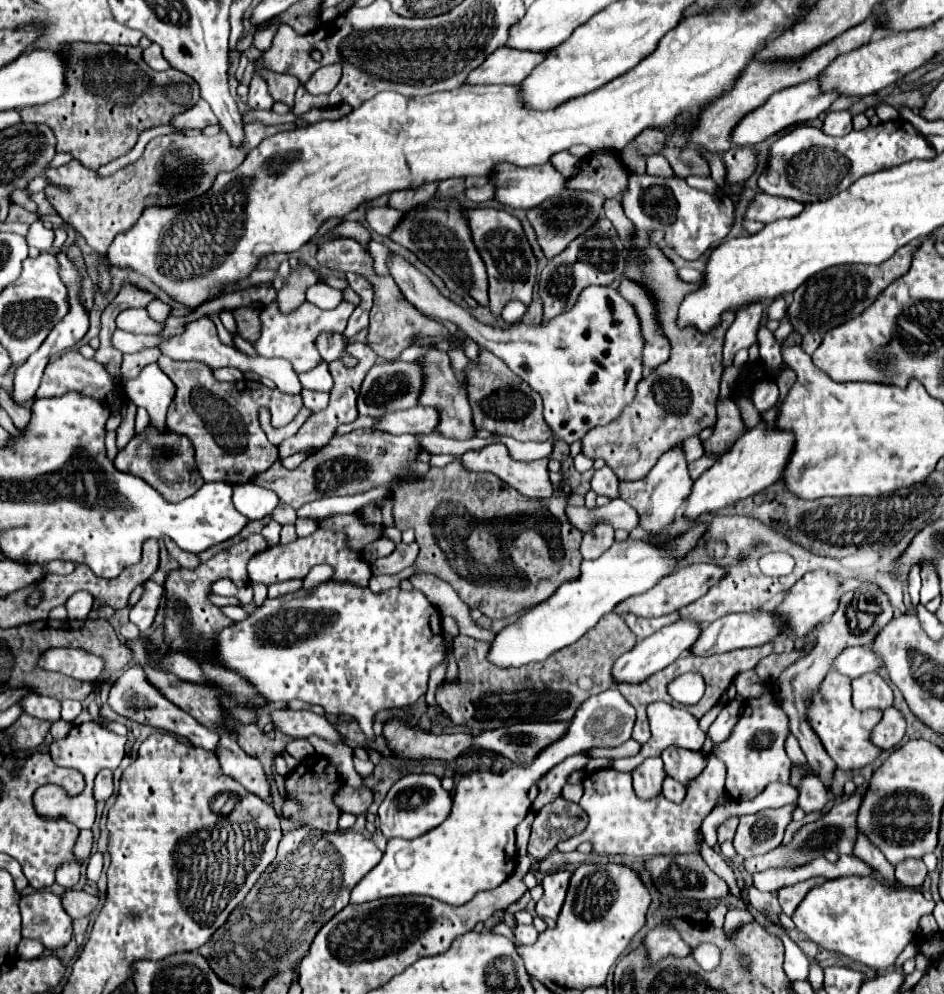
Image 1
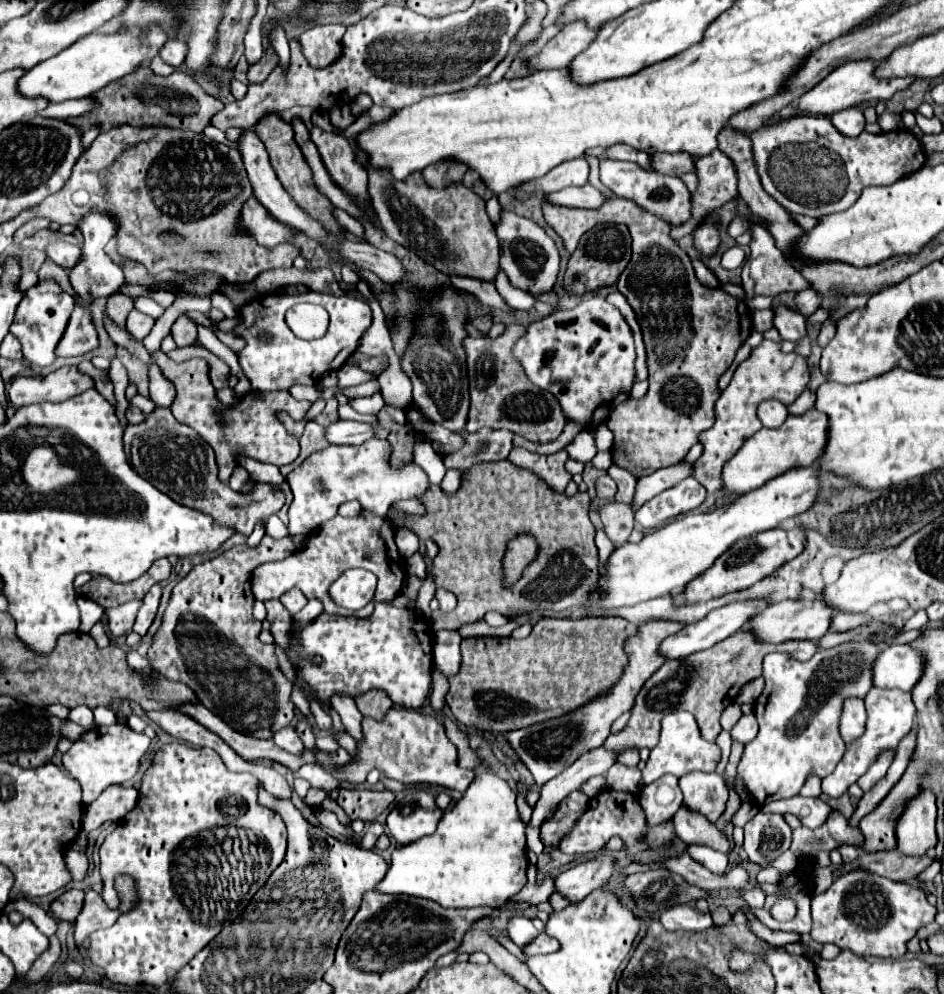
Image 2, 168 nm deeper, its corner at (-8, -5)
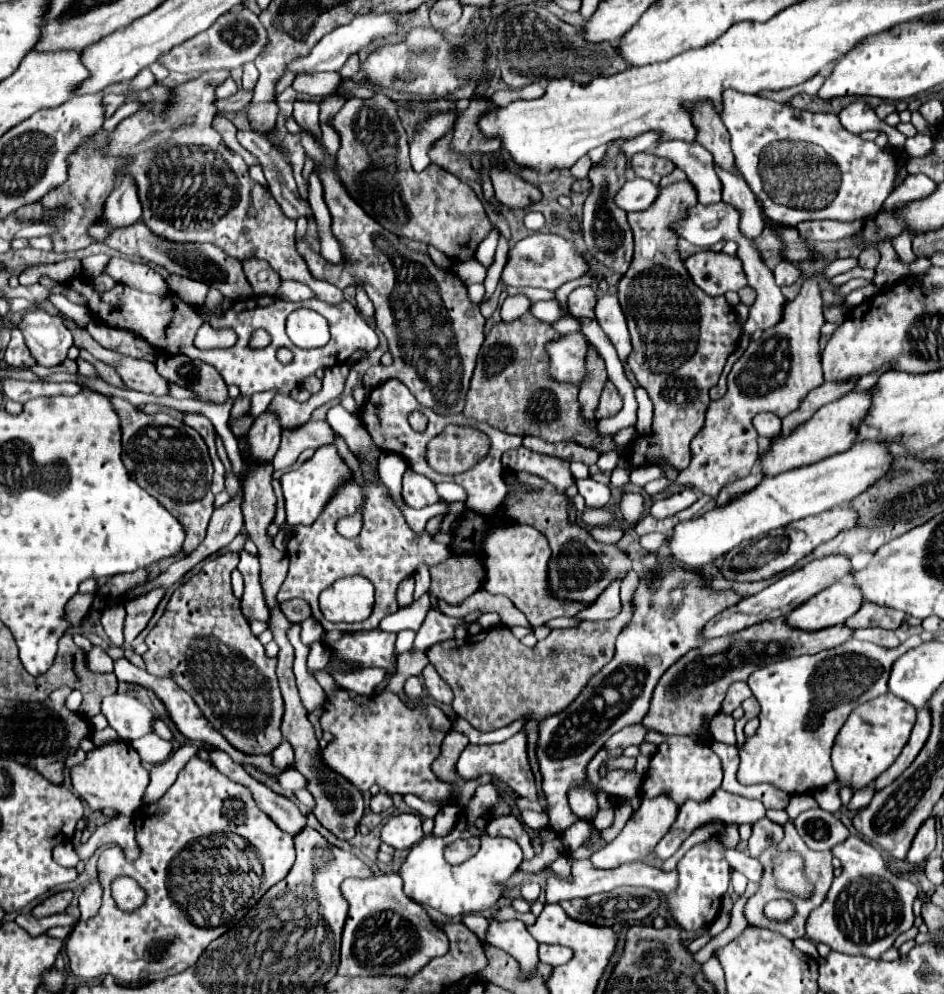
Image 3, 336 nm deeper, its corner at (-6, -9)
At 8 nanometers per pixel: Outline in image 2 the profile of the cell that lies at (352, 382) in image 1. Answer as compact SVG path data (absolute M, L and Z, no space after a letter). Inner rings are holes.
M306 423L306 429L304 429L304 435L300 439L300 457L294 461L300 463L302 459L306 459L308 455L316 453L316 451L322 451L324 447L328 447L330 443L326 441L326 433L324 433L324 427L318 425L318 423Z

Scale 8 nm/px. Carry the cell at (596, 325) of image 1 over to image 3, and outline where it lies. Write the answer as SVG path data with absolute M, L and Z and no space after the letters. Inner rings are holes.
M570 333L558 341L548 343L550 375L556 381L582 385L586 351L588 351L588 339L580 333Z

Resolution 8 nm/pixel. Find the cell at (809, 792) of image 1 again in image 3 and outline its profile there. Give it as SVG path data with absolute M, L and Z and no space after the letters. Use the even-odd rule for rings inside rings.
M856 835L834 847L832 853L842 861L842 875L834 879L826 901L810 913L806 935L814 943L826 943L834 951L878 959L900 933L914 925L912 903L918 889L908 877L890 873L880 851Z

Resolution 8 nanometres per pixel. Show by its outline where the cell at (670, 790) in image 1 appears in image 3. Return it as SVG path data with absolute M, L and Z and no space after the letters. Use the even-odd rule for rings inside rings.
M726 849L726 859L730 863L732 869L740 871L742 875L746 875L748 881L760 881L762 877L762 867L758 865L758 861L738 849Z

